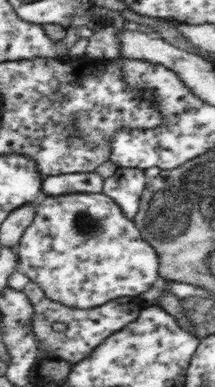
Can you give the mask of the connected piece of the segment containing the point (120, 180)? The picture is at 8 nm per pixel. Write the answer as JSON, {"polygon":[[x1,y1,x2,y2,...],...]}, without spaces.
{"polygon":[[118,168,113,175,104,180,102,194,109,195,127,218,132,219,138,212,147,178,141,169]]}

